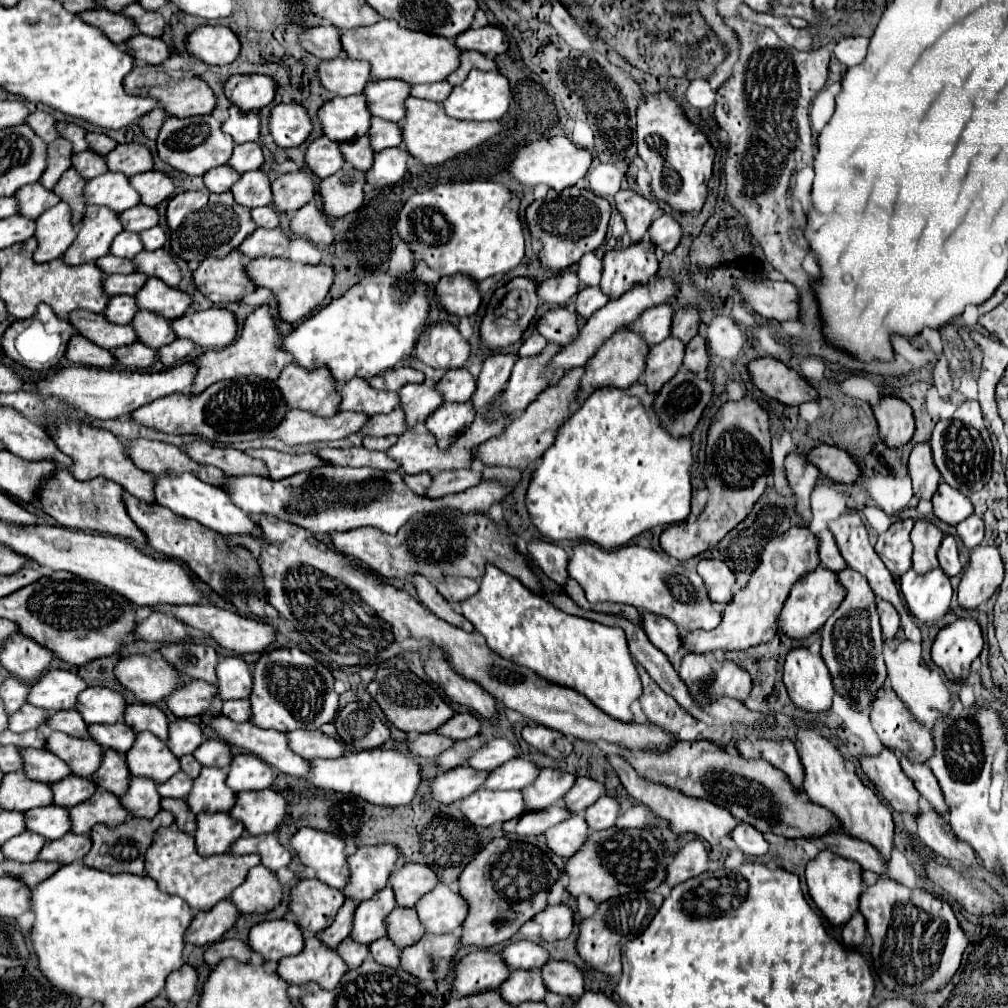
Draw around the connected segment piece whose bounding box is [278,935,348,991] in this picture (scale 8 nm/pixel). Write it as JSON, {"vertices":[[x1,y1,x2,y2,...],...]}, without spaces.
{"vertices":[[318,935,306,937,306,947,302,953,280,959,278,975,292,985,318,983,322,989,336,989,348,965,340,959,336,949,330,949,322,943]]}

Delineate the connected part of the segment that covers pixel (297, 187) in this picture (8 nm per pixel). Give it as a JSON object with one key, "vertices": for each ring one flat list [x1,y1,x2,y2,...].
{"vertices":[[308,171,284,173,272,183,274,207,282,213,290,213,310,203,314,197,314,181]]}

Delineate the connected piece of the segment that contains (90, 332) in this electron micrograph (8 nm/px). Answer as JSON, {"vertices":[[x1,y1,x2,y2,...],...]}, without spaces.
{"vertices":[[72,311,68,317,70,323,80,331,80,335,88,337,96,345,116,351,118,347,136,343,136,331,132,325,116,325,110,323,104,313,92,313,92,311]]}

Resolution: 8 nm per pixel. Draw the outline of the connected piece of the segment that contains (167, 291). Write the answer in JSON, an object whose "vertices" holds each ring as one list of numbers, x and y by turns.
{"vertices":[[150,277,146,285,136,293,140,309,154,311,166,319,178,319,192,307,192,297,180,289,168,287,162,279]]}

